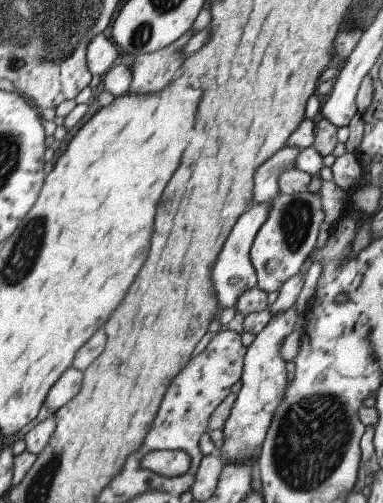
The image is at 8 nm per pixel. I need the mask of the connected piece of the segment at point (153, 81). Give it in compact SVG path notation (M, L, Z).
M186 30L168 46L153 53L138 55L132 64L129 92L152 93L162 90L182 62L182 48L192 38L194 30Z

